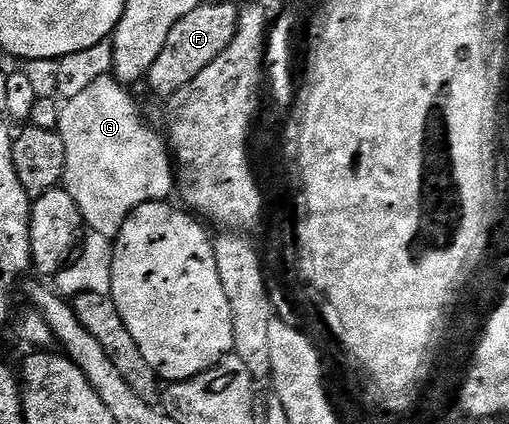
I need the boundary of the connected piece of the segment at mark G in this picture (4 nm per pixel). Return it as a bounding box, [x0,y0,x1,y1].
[56,74,175,241]

